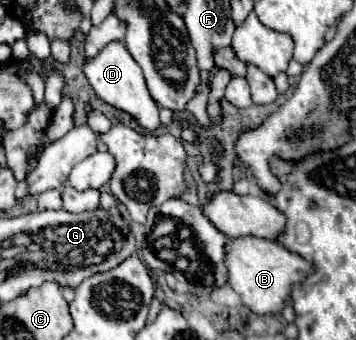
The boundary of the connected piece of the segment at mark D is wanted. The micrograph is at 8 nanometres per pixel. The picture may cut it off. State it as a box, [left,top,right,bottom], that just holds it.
[84,41,160,131]

